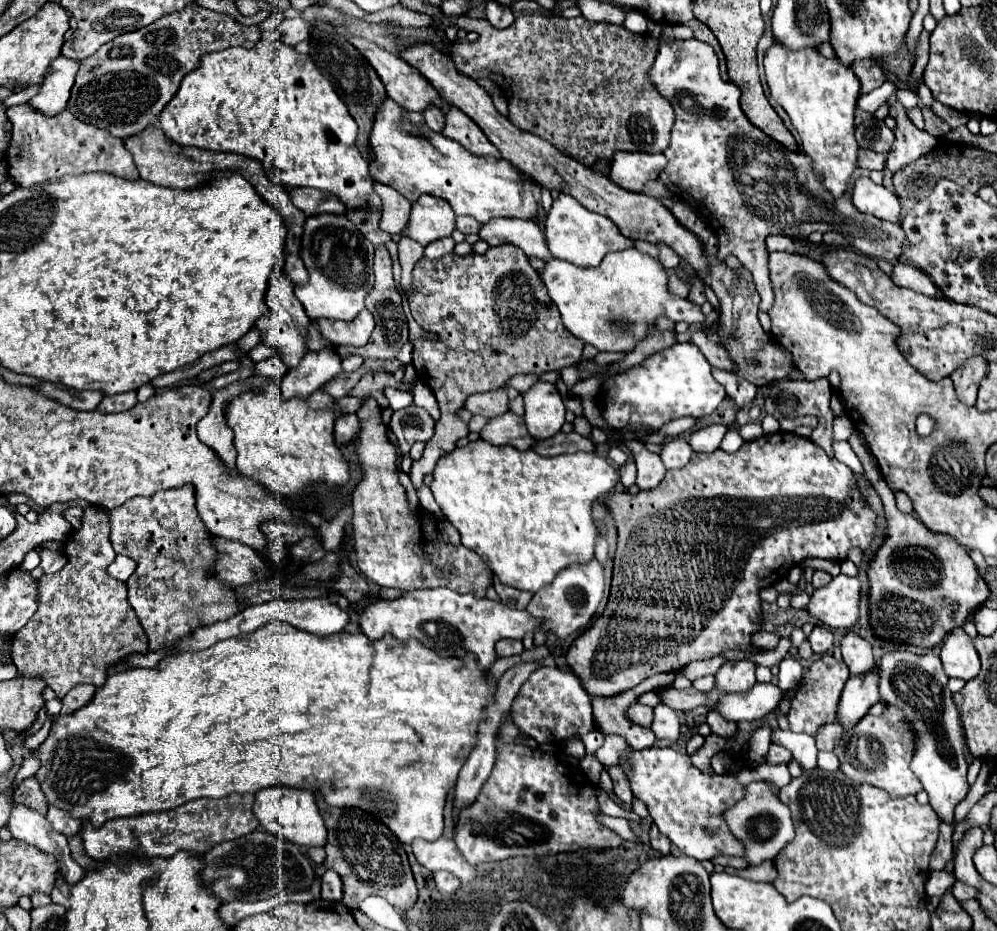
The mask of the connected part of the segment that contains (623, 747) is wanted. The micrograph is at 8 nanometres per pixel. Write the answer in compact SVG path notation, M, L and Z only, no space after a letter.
M605 734L605 742L603 746L599 748L597 756L603 764L619 764L621 762L621 756L625 756L625 752L631 752L629 744L625 738L621 736L615 736L615 734Z

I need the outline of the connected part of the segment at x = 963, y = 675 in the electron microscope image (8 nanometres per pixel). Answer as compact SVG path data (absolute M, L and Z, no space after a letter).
M963 628L953 630L941 646L941 662L945 674L951 678L973 680L979 674L979 654L973 648L973 640L963 632Z

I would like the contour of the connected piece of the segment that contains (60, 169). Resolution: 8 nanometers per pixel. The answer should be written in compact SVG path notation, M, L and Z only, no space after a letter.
M29 104L7 108L7 118L13 124L11 144L5 154L7 172L15 188L31 188L47 180L55 180L67 174L107 172L125 180L137 180L139 172L133 164L133 156L123 146L123 140L109 136L109 132L77 120L71 112L63 110L57 116L45 116L35 112Z

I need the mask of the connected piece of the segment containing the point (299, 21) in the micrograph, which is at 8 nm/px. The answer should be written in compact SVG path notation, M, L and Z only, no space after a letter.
M293 18L293 20L283 20L281 26L279 26L279 32L281 32L281 42L283 44L289 44L289 46L295 46L303 40L307 40L309 36L309 22L303 20L303 18Z

